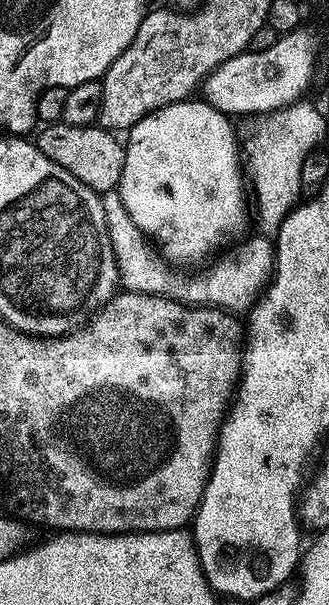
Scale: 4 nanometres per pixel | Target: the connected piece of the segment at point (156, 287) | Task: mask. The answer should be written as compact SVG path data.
M112 189L100 194L103 205L103 215L107 219L107 227L111 235L113 250L119 262L119 273L130 290L135 293L150 293L156 297L169 297L172 301L179 301L182 305L190 307L212 307L226 311L248 310L259 296L259 290L270 280L273 271L273 258L275 256L275 245L268 236L252 235L242 245L234 247L230 253L225 253L214 265L206 267L202 273L193 273L188 277L185 273L176 273L170 262L159 252L158 246L131 219L127 207L123 207L123 199L117 189Z

